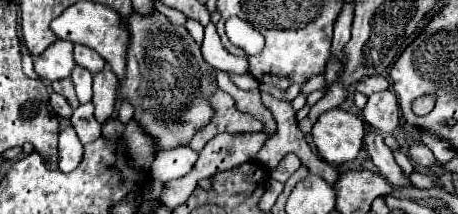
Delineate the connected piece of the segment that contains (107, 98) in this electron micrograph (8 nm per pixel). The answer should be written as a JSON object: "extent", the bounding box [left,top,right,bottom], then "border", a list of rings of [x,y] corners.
{"extent":[93,68,119,122],"border":[[[105,68],[93,76],[93,106],[95,106],[95,118],[99,122],[111,118],[117,102],[117,90],[119,80],[111,72],[111,68]]]}

